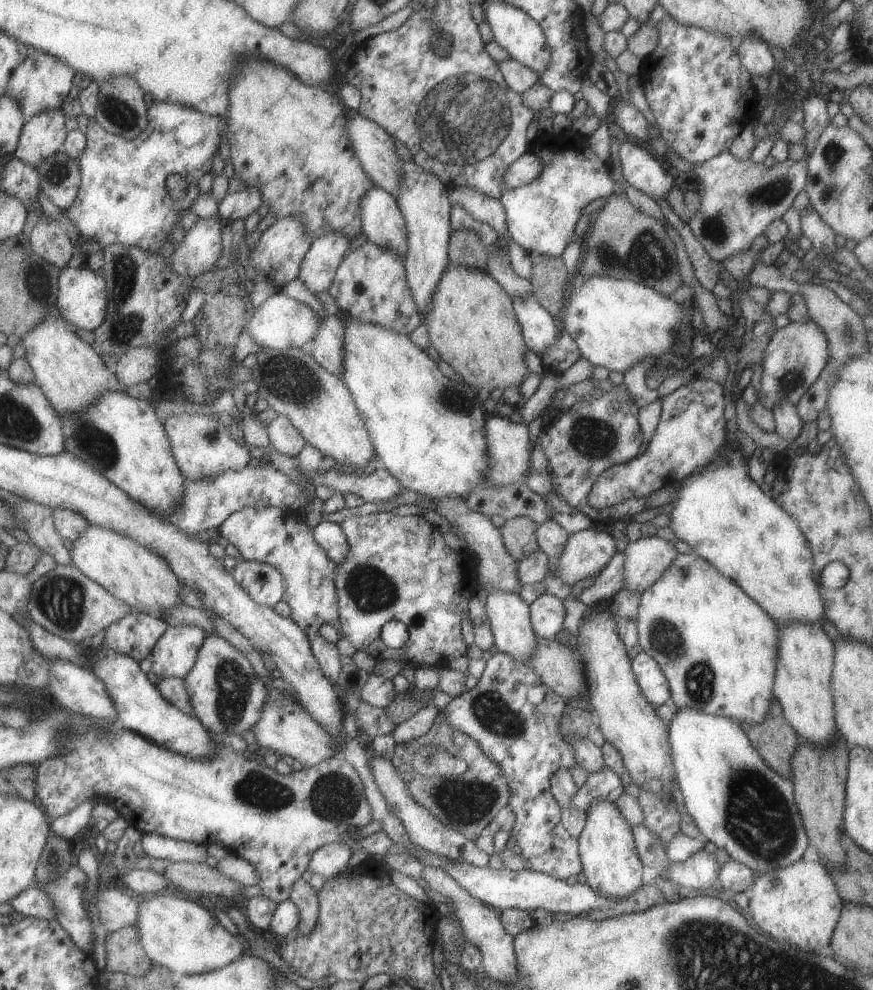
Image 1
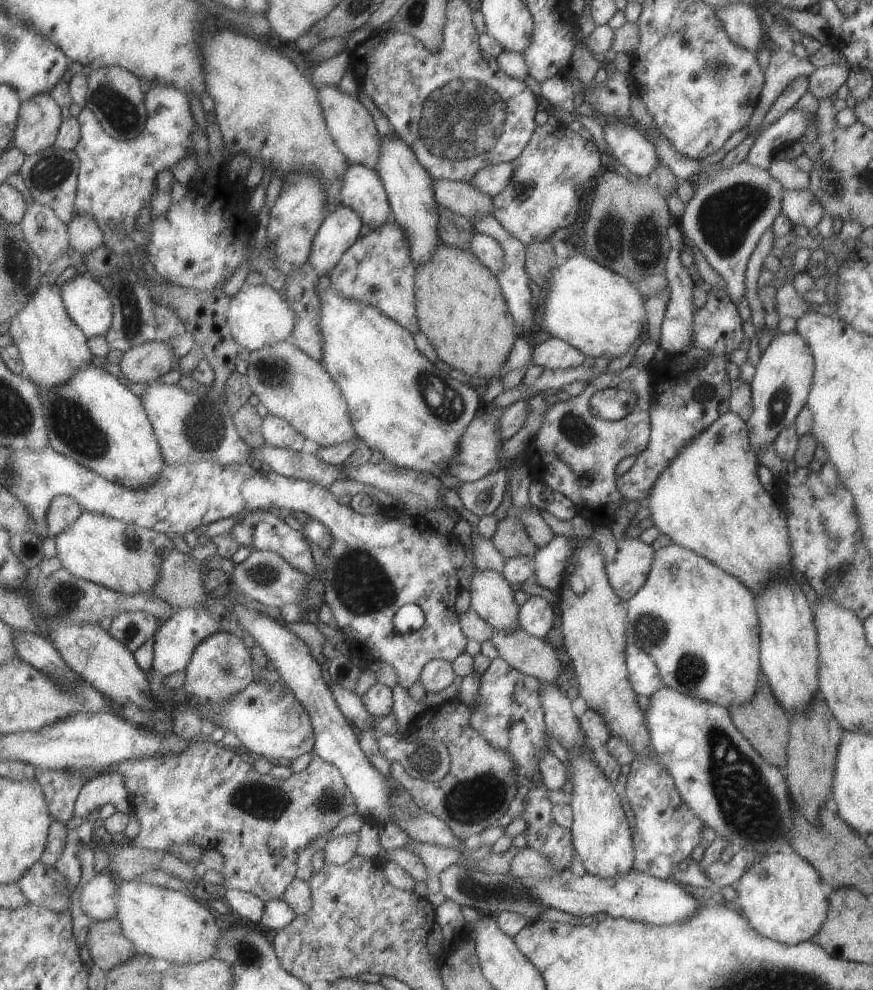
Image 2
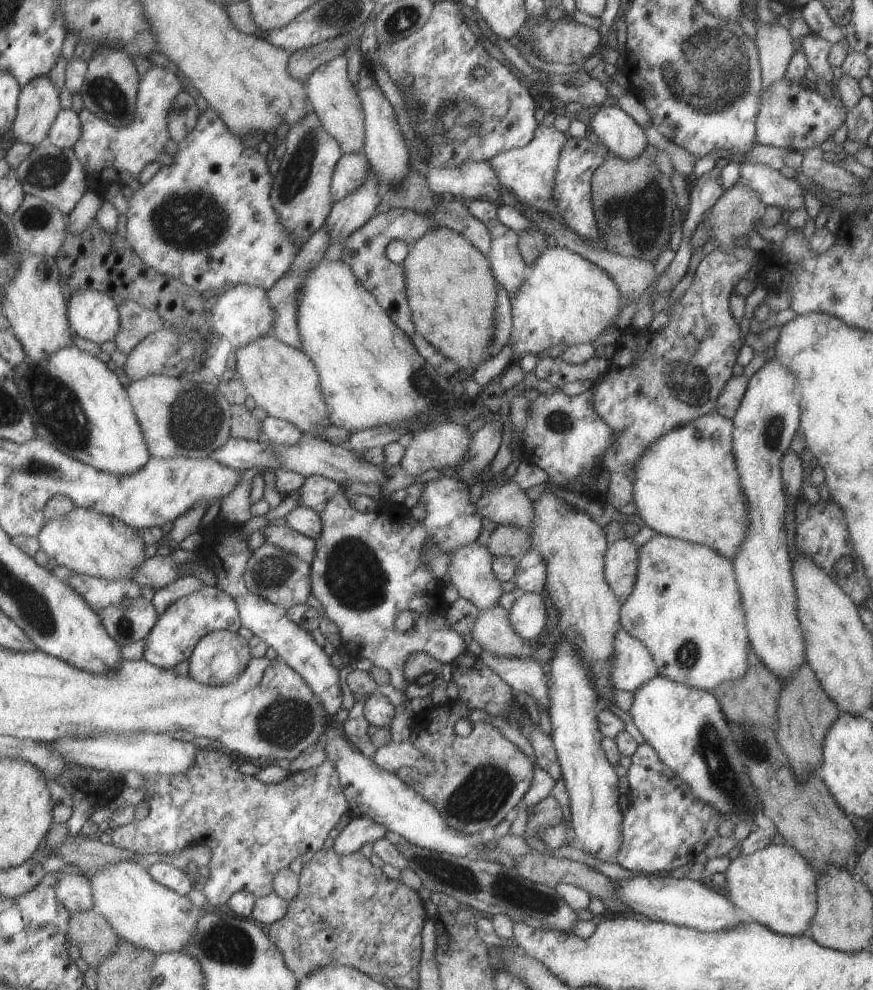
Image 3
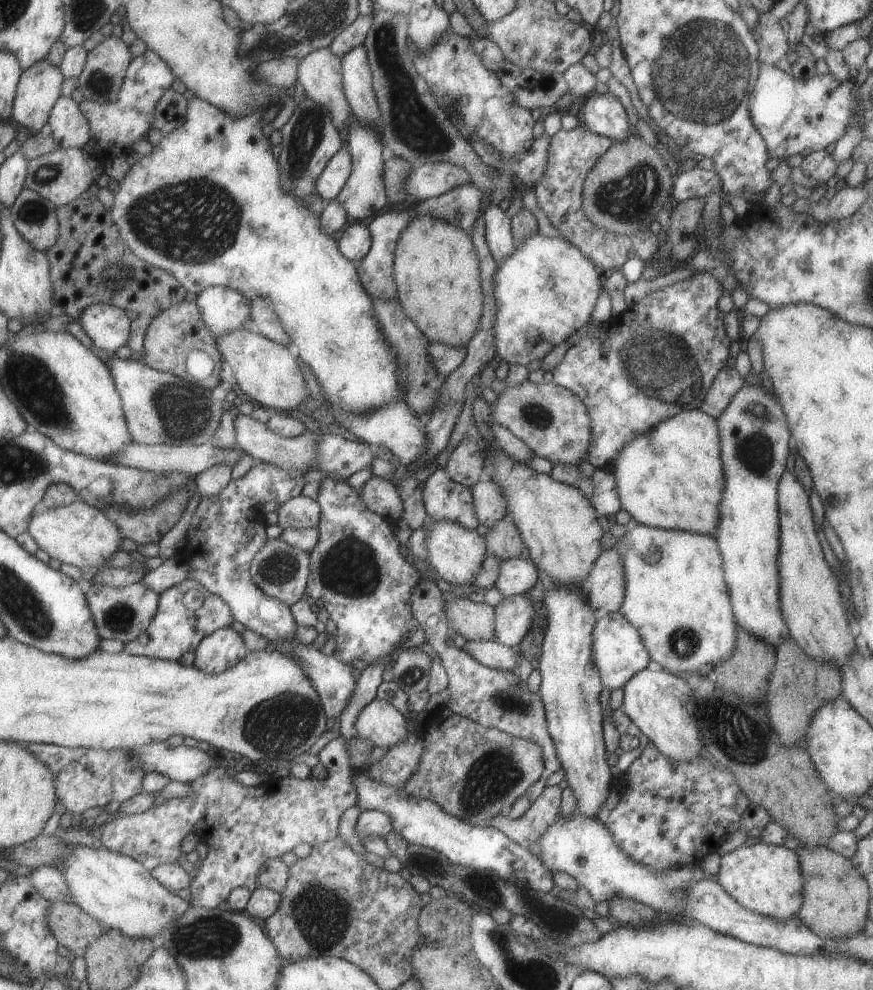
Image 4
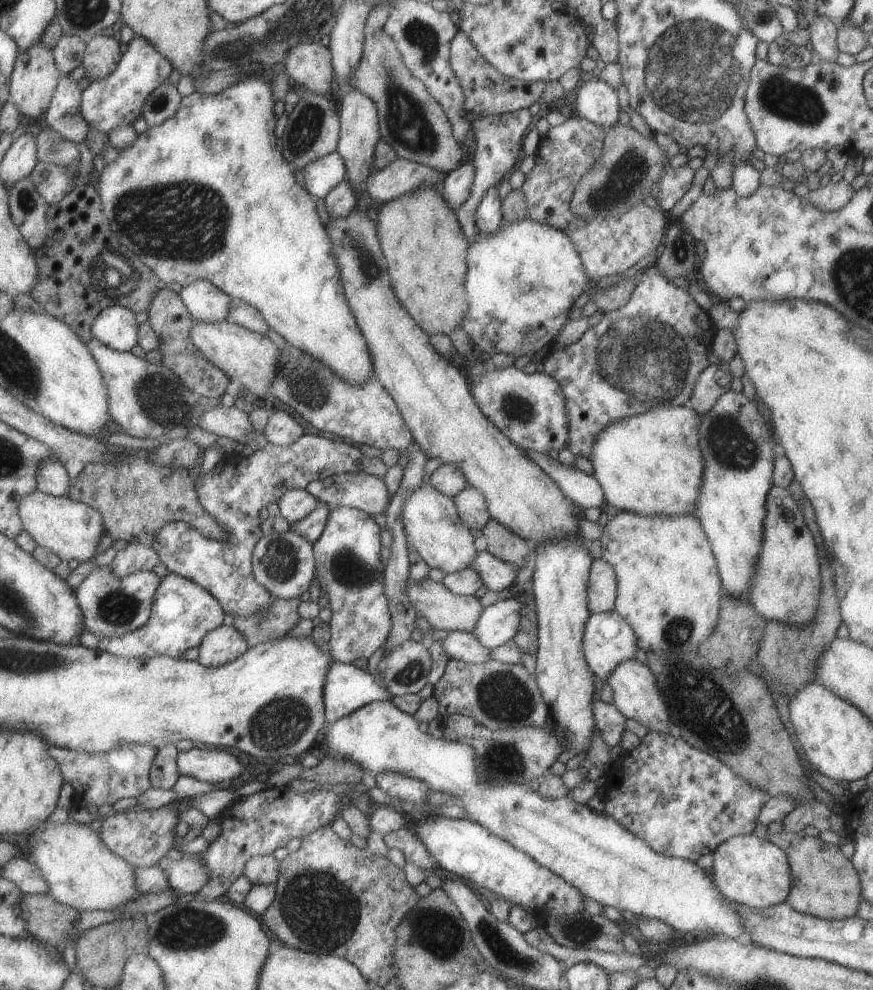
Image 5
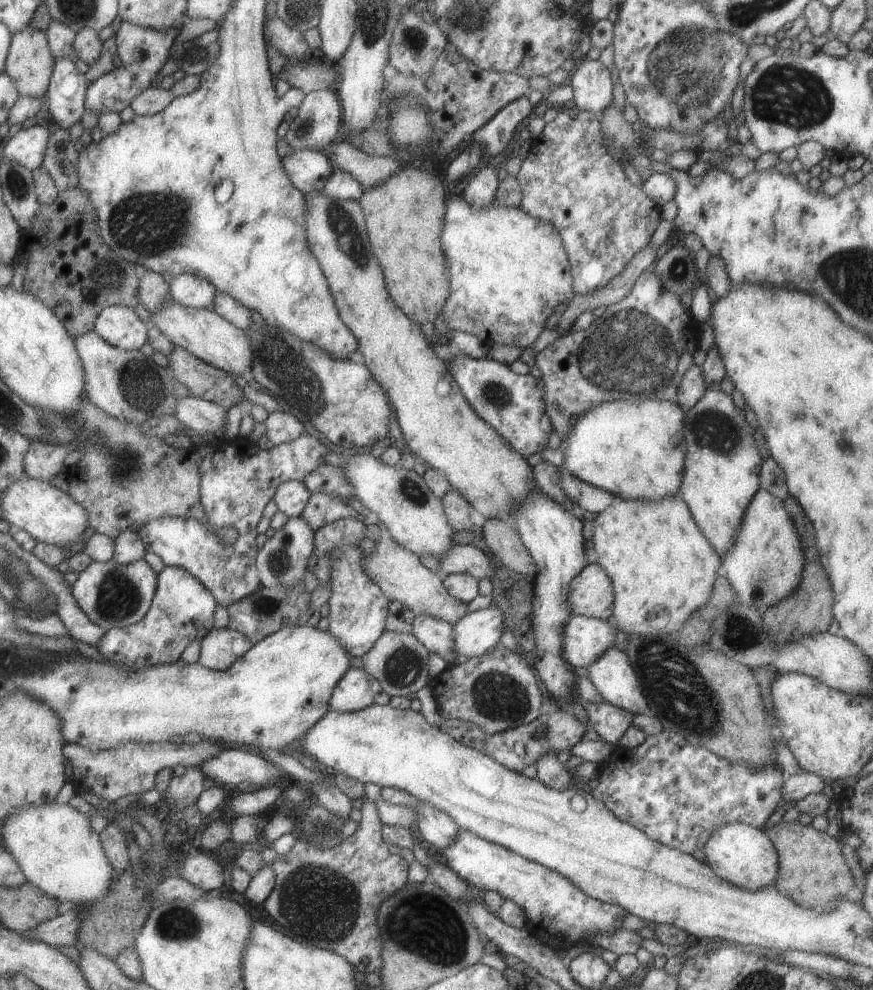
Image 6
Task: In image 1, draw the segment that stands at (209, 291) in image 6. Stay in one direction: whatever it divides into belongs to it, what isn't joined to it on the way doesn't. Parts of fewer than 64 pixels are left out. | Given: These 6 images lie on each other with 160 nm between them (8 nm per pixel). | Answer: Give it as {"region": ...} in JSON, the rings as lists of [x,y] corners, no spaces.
{"region":[[[277,292],[267,297],[251,314],[247,314],[244,331],[257,344],[258,348],[285,349],[288,347],[307,349],[313,334],[319,326],[317,314],[305,304]]]}

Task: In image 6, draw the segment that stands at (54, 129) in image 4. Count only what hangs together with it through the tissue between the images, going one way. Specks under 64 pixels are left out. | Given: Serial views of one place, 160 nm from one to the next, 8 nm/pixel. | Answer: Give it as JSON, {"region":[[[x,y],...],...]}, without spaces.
{"region":[[[69,56],[55,59],[51,79],[45,90],[53,122],[65,131],[75,122],[80,122],[88,86],[84,74],[75,68],[74,61]]]}

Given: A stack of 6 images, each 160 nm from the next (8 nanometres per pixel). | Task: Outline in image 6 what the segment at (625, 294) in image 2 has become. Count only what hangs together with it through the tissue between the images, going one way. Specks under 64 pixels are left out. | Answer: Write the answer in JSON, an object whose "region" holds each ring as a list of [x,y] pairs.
{"region":[[[448,189],[439,242],[447,266],[445,274],[449,279],[449,296],[443,302],[441,314],[450,330],[477,336],[483,342],[513,344],[527,350],[545,329],[545,321],[554,314],[555,306],[574,296],[570,263],[557,230],[549,222],[531,217],[519,208],[492,203],[481,210],[473,210],[465,198]]]}

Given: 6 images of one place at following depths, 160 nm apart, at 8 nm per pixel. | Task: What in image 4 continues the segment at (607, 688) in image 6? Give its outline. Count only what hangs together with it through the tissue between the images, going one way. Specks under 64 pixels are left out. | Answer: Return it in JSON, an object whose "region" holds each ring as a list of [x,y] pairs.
{"region":[[[647,668],[639,670],[636,674],[633,674],[623,687],[623,702],[620,709],[629,718],[630,722],[633,722],[634,726],[651,742],[665,758],[669,760],[681,760],[681,762],[689,762],[693,758],[699,758],[699,756],[708,757],[705,754],[705,744],[701,742],[701,734],[699,734],[699,728],[697,724],[699,720],[697,718],[697,704],[693,704],[693,694],[691,694],[691,686],[689,682],[683,680],[683,675],[677,676],[668,671],[651,672]]]}

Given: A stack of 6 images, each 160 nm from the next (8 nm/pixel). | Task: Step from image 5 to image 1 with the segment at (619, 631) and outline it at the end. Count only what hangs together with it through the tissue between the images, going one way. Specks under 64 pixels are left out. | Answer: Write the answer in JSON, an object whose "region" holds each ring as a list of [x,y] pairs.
{"region":[[[639,652],[630,660],[630,666],[641,694],[652,706],[660,706],[670,698],[665,676],[649,654]]]}

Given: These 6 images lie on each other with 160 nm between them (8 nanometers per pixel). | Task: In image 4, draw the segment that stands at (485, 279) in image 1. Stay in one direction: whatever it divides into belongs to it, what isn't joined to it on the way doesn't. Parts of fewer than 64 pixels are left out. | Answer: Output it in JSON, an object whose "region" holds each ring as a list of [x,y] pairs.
{"region":[[[429,212],[417,214],[409,220],[405,230],[401,230],[397,238],[391,268],[397,292],[396,300],[403,308],[405,316],[415,324],[427,341],[439,342],[445,346],[466,347],[466,343],[478,330],[483,301],[479,264],[469,234],[455,224],[429,216]]]}

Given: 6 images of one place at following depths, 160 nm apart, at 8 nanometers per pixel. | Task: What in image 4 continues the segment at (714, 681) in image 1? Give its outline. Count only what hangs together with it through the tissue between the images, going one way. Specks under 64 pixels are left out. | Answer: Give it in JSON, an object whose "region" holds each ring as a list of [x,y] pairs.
{"region":[[[631,521],[625,534],[615,538],[614,547],[621,558],[625,580],[623,603],[618,613],[637,630],[651,661],[657,662],[662,670],[674,675],[691,672],[693,677],[706,664],[714,668],[715,663],[727,660],[733,654],[737,623],[729,602],[727,586],[723,582],[721,556],[713,537],[687,530],[654,528]]]}

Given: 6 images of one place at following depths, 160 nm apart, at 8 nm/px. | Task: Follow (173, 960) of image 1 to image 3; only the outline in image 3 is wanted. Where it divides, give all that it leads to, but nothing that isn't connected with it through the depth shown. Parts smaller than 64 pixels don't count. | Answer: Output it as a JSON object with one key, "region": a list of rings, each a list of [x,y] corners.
{"region":[[[119,861],[96,870],[88,877],[92,888],[93,912],[101,915],[112,926],[115,934],[123,941],[136,947],[149,949],[156,955],[181,953],[196,929],[197,921],[203,916],[201,907],[193,905],[187,895],[179,894],[155,882],[144,867],[135,861]]]}

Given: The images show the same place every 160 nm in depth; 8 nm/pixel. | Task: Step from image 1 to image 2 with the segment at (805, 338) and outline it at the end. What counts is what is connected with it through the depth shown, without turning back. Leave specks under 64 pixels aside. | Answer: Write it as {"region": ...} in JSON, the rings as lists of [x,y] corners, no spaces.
{"region":[[[777,331],[769,346],[760,354],[754,369],[753,380],[748,385],[751,391],[752,413],[746,425],[750,445],[756,454],[758,448],[771,445],[777,433],[793,423],[799,410],[806,404],[814,362],[809,347],[798,336],[797,331],[790,333]]]}

